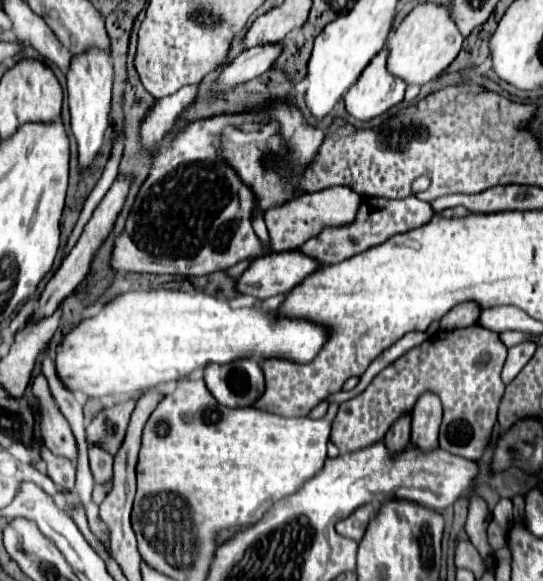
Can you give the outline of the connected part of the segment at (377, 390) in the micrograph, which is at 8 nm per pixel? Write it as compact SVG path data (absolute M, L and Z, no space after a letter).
M481 324L451 332L439 330L439 334L431 336L381 370L359 396L339 406L331 440L337 444L341 454L371 446L383 440L395 418L413 410L419 394L433 390L443 402L439 444L451 454L477 460L481 458L497 422L497 408L505 390L505 384L501 382L505 358L507 346L501 342L499 332L493 332Z

